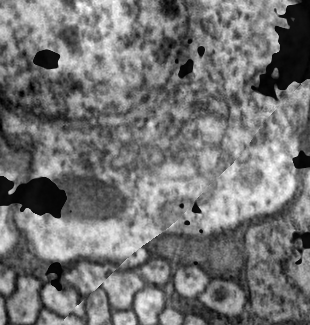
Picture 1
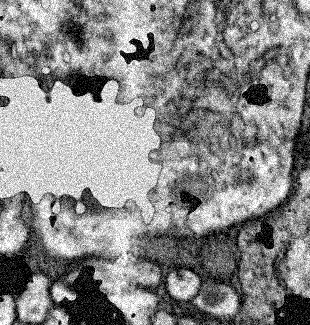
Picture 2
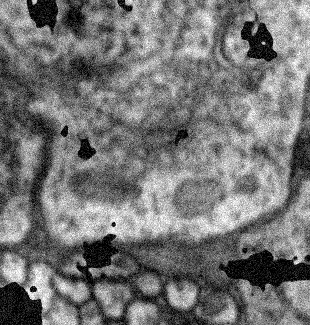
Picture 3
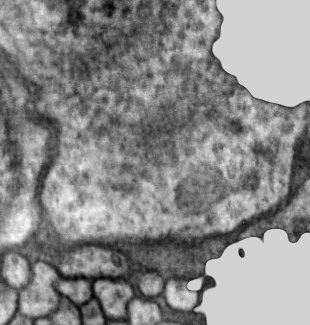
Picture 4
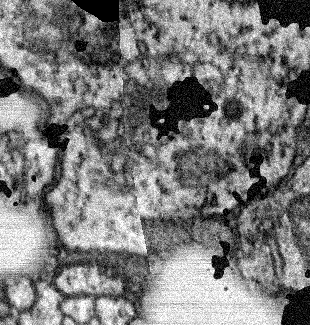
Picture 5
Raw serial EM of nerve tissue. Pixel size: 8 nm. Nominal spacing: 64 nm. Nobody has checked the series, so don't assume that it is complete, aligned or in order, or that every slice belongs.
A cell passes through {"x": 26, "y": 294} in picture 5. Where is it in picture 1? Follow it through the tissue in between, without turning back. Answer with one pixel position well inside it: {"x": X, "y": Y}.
{"x": 0, "y": 277}

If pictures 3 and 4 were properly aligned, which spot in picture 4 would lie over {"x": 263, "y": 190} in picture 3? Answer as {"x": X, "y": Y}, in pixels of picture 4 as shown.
{"x": 263, "y": 190}

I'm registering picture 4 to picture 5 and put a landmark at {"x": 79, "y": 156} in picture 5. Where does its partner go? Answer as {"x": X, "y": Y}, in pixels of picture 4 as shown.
{"x": 78, "y": 137}

